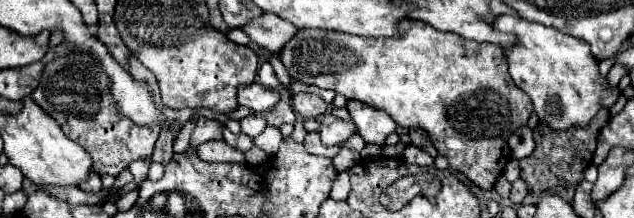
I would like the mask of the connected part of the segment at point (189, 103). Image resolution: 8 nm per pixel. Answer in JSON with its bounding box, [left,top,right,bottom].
[135,26,259,114]

